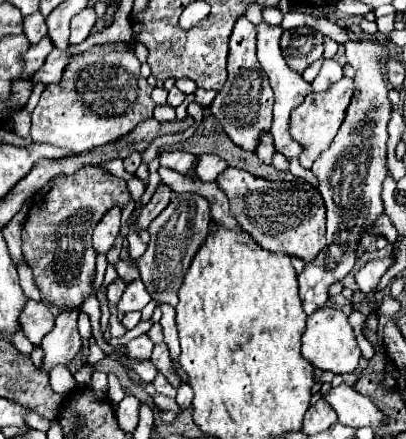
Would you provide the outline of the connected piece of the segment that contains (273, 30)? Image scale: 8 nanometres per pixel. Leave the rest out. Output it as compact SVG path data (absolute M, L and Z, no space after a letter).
M261 21L257 25L257 59L261 63L261 67L265 69L265 73L269 75L269 81L271 81L271 87L275 91L275 107L273 107L273 125L271 125L271 135L273 135L273 141L275 141L275 149L279 153L283 153L285 157L297 157L301 153L301 147L297 141L293 141L289 137L289 131L287 131L287 121L289 121L289 113L293 107L299 105L299 101L303 101L303 97L307 93L311 93L311 83L307 83L299 73L291 71L281 55L281 49L279 49L279 39L283 35L283 27L281 25L269 25L265 21Z

